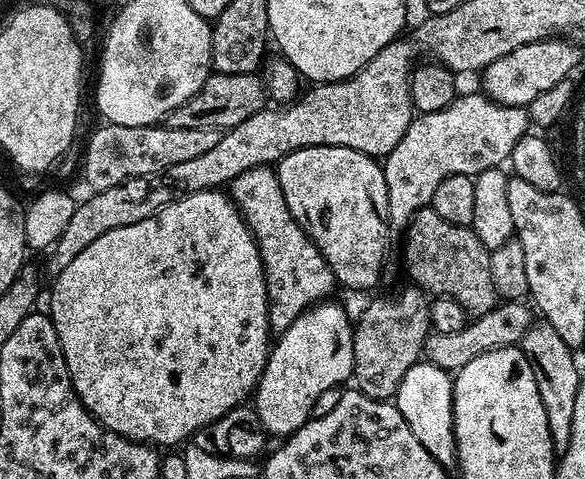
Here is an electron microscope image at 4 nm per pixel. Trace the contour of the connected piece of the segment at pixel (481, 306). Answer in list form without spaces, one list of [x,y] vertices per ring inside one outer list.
[[[428,208],[413,216],[402,238],[403,266],[411,277],[408,279],[420,290],[431,296],[449,296],[468,316],[484,314],[497,305],[493,272],[489,272],[491,251],[477,240],[470,226],[449,224]]]

